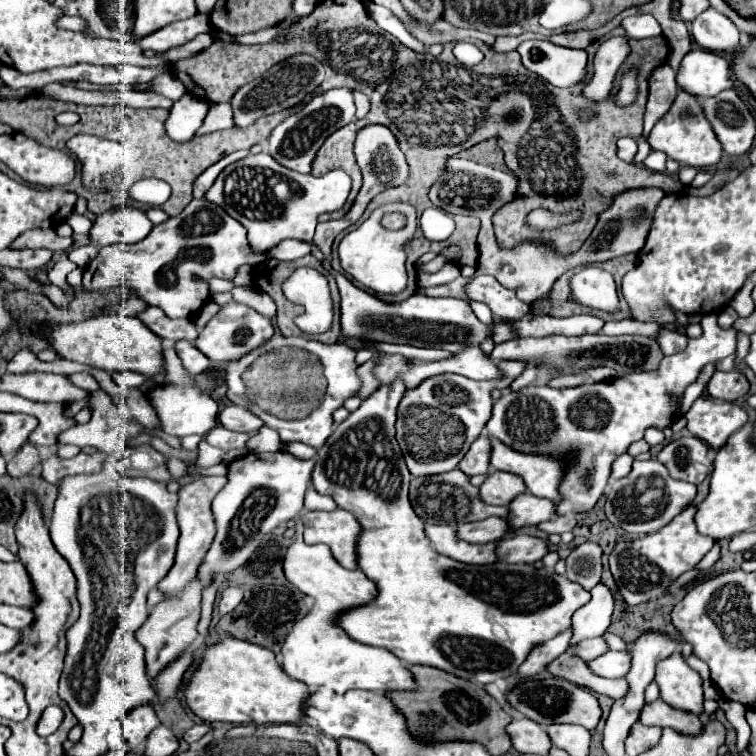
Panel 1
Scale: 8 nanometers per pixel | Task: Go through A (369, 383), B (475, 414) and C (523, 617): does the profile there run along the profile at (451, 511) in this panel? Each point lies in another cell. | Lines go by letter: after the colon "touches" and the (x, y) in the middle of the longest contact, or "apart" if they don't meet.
A: apart
B: touches (434, 475)
C: touches (411, 503)

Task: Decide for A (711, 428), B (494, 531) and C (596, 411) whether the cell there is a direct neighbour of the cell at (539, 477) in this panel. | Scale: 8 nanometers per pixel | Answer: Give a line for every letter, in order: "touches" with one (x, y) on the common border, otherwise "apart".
A: apart
B: apart
C: touches (526, 451)

